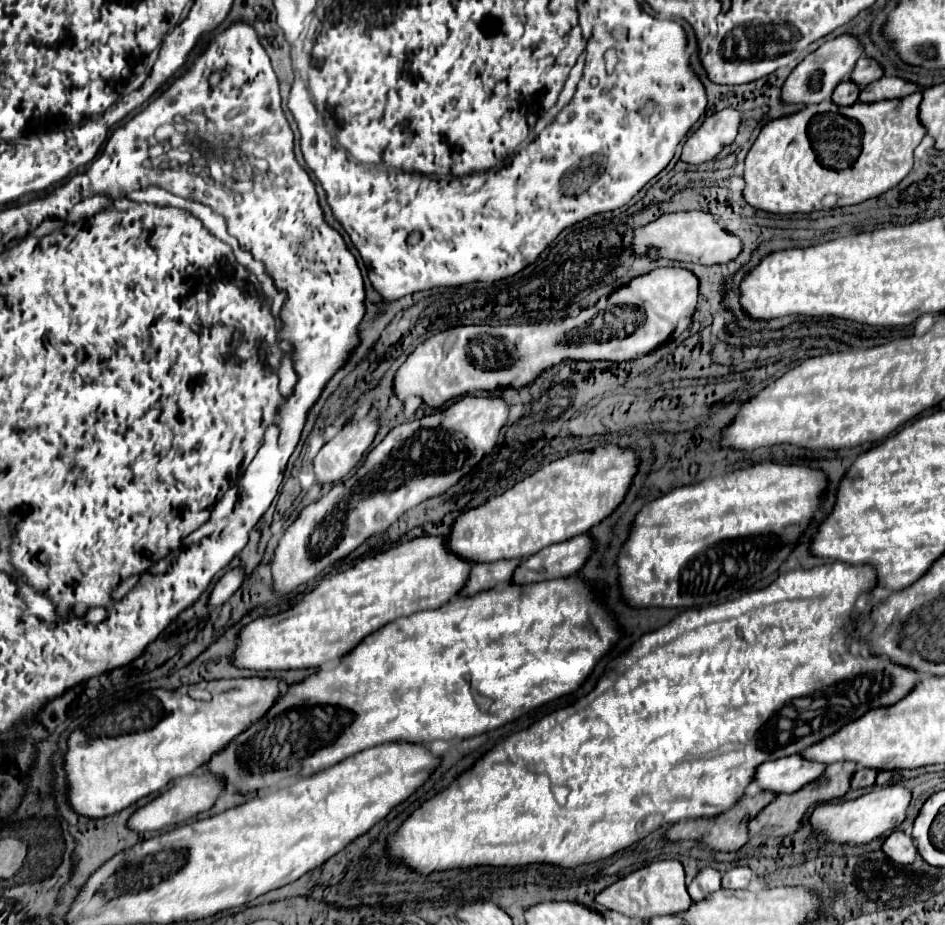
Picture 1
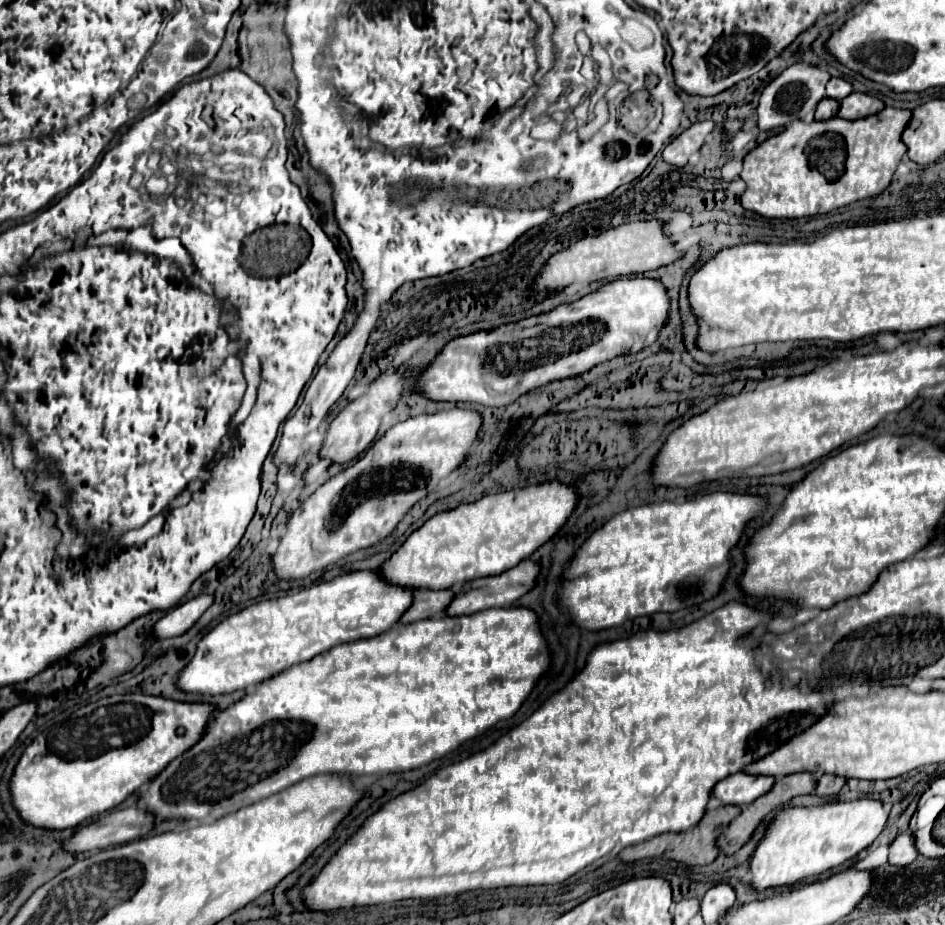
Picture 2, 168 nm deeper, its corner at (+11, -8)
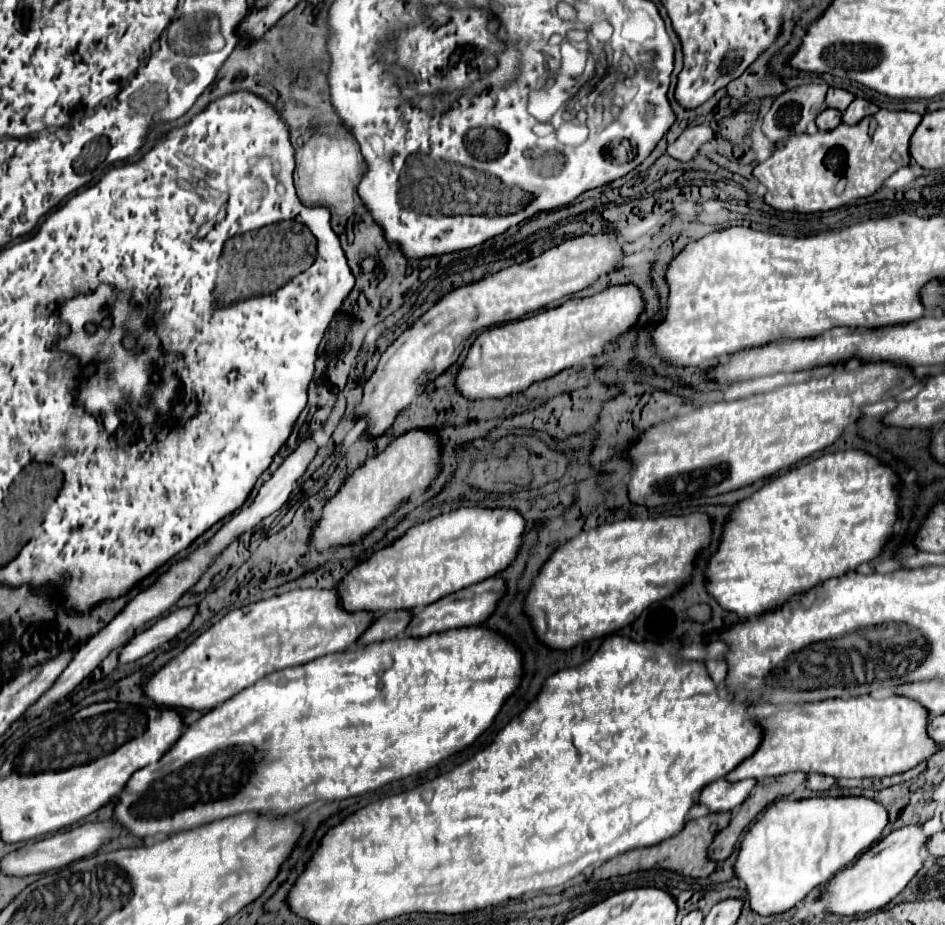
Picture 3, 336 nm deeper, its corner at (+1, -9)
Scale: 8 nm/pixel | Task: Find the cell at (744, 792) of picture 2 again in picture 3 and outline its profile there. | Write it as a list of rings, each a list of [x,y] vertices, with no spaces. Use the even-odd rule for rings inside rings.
[[[724,779],[714,781],[714,783],[706,785],[704,791],[700,793],[698,805],[704,805],[712,813],[732,811],[734,807],[740,805],[740,801],[744,801],[744,797],[748,797],[748,793],[754,789],[754,785],[756,785],[754,779],[746,779],[746,781],[738,781],[738,783],[728,783]]]

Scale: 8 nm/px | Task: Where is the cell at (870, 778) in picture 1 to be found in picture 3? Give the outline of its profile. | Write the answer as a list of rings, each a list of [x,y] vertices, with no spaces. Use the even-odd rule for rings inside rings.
[[[808,775],[808,779],[806,779],[806,787],[808,787],[810,791],[816,791],[816,793],[822,793],[822,791],[826,791],[826,789],[832,787],[832,785],[834,785],[834,779],[832,779],[832,777]]]

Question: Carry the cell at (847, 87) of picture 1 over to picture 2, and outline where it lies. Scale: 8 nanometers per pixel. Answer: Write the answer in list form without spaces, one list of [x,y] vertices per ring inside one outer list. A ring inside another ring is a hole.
[[[824,98],[818,108],[816,108],[816,118],[818,120],[828,120],[828,118],[834,118],[840,110],[840,102],[838,100],[832,100],[832,98]]]

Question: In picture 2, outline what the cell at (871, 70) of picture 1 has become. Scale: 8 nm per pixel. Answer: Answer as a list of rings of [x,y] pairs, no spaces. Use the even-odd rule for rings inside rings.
[[[832,78],[826,86],[828,98],[834,98],[834,100],[844,100],[850,92],[852,92],[852,84],[842,80],[842,78]]]

